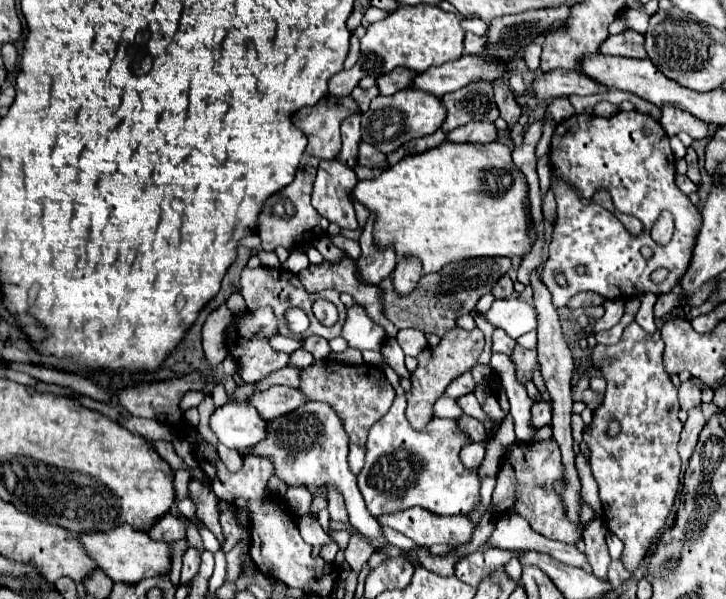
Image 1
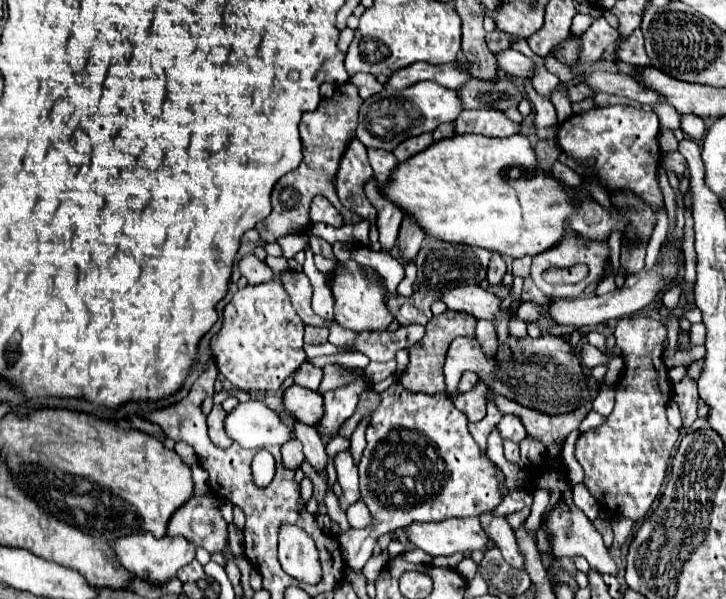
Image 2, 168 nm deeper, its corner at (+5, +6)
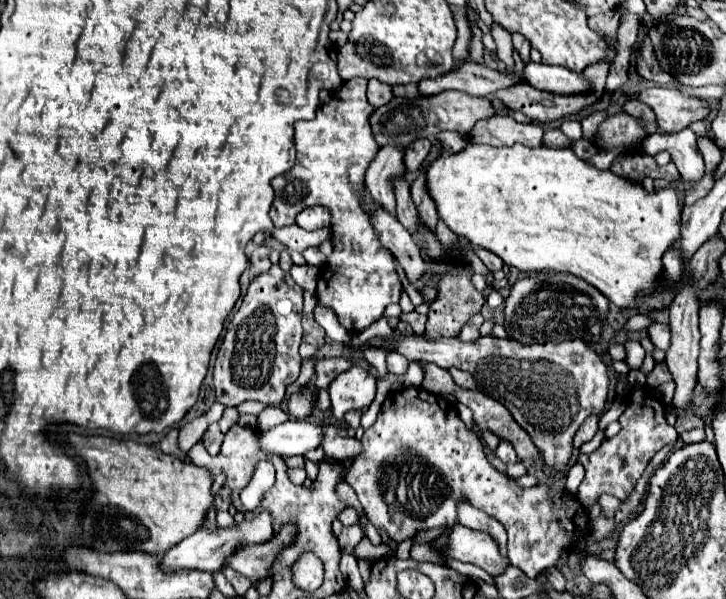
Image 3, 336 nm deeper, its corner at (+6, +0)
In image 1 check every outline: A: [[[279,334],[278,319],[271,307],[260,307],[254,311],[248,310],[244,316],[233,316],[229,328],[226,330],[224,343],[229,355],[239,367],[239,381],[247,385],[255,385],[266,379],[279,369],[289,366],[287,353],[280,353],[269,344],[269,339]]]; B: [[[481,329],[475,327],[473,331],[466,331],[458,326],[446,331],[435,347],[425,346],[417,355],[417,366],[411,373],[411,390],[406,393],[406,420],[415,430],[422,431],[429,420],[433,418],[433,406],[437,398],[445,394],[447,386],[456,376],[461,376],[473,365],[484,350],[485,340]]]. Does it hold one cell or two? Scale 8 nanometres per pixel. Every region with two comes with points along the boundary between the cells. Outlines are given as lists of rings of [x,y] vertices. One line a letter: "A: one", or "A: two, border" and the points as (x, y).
A: one
B: one

